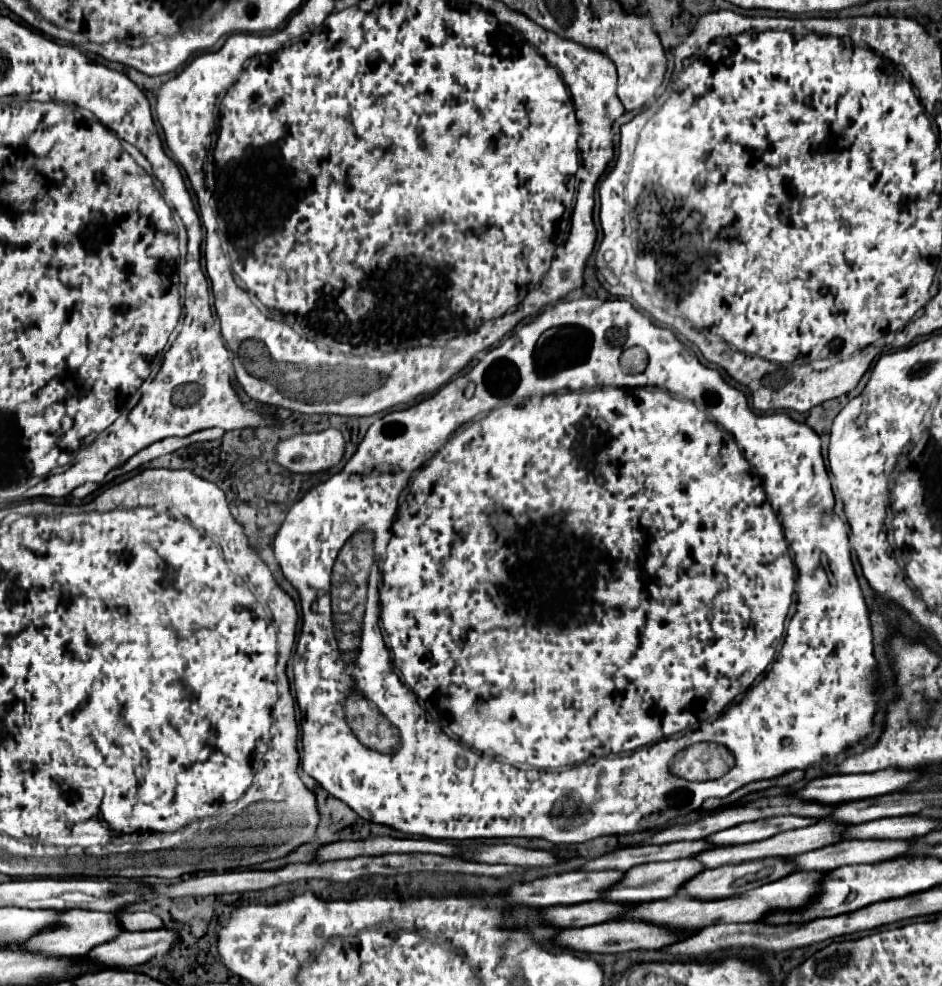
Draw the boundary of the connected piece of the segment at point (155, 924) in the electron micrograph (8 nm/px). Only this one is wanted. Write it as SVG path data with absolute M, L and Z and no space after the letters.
M121 912L121 924L127 930L157 930L161 926L161 918L153 912Z

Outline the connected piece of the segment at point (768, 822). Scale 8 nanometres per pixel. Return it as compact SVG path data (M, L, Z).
M771 816L771 818L763 818L763 820L755 820L755 822L745 822L745 824L737 824L731 828L725 828L721 832L713 832L709 838L705 838L711 844L719 844L719 846L727 846L727 844L747 844L747 842L757 842L757 840L765 840L769 836L775 836L779 832L785 830L793 830L793 828L803 828L803 826L811 826L815 824L815 818L797 818L797 816Z

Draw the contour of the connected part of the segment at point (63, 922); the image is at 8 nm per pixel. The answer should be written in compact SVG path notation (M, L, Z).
M65 910L57 928L53 930L43 930L41 934L33 936L31 940L23 942L21 946L27 950L39 950L45 952L47 956L87 956L93 948L99 944L111 942L115 936L123 932L123 926L111 912L89 912L89 910Z

